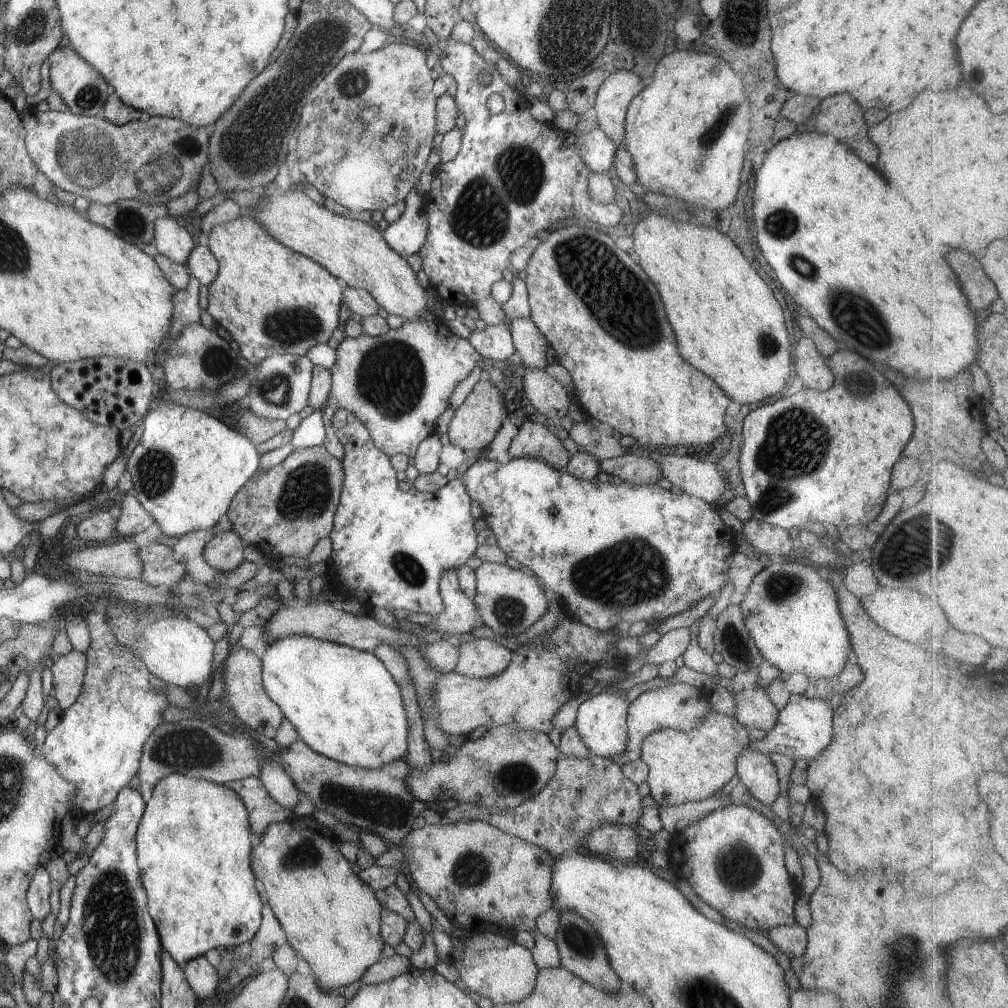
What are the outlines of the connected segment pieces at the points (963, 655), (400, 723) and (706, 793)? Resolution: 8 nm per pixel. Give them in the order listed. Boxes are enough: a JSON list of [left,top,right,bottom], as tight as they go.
[[944,630,992,666],[261,634,408,770],[640,710,749,807]]

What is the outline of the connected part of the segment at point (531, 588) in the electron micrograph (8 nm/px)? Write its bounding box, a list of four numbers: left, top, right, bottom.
[473,562,551,636]

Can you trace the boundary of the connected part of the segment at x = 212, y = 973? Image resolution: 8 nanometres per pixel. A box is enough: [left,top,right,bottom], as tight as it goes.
[183,955,219,998]

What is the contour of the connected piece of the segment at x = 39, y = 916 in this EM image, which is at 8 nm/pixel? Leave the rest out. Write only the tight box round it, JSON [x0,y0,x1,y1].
[26,864,55,922]

